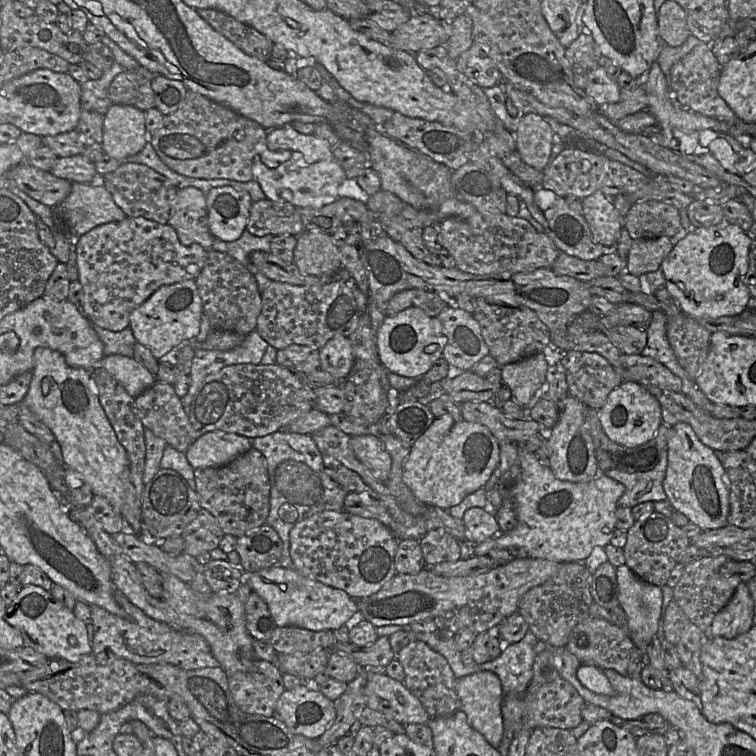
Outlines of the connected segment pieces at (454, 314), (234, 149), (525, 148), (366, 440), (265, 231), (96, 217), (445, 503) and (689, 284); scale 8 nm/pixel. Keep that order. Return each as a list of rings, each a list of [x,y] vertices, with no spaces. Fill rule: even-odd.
[[[449,304],[437,315],[437,320],[448,339],[442,355],[449,365],[471,370],[489,354],[480,325],[471,313]]]
[[[188,91],[183,105],[174,113],[164,116],[161,128],[150,136],[154,150],[164,164],[173,171],[196,179],[230,179],[248,182],[253,179],[252,165],[257,153],[268,150],[267,130],[229,107]]]
[[[534,113],[523,115],[514,136],[522,161],[539,171],[544,171],[551,161],[555,140],[555,134],[546,119]]]
[[[379,435],[351,436],[350,446],[356,458],[370,471],[372,476],[381,482],[386,482],[392,460]]]
[[[266,198],[252,203],[246,229],[258,237],[299,236],[305,231],[295,206],[276,204]]]
[[[99,182],[72,183],[70,194],[55,207],[60,229],[78,238],[95,227],[123,220],[126,215]]]
[[[442,415],[410,447],[402,480],[419,502],[447,510],[486,484],[498,465],[499,454],[500,443],[486,426]]]
[[[728,222],[693,229],[674,245],[661,264],[665,288],[678,300],[681,310],[694,319],[741,315],[751,297],[745,283],[750,245],[747,233]]]

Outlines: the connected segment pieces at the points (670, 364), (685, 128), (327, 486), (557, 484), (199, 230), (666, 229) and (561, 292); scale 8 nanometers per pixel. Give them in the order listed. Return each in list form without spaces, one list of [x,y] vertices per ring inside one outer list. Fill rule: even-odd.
[[[656,310],[652,312],[646,333],[647,344],[641,354],[653,358],[666,366],[673,374],[681,379],[683,387],[683,378],[687,378],[687,374],[676,359],[668,341],[667,318],[663,311]]]
[[[654,62],[644,75],[636,79],[640,79],[640,85],[643,86],[647,95],[648,104],[646,109],[658,122],[658,133],[653,133],[650,137],[654,138],[661,146],[672,151],[678,150],[678,140],[673,135],[674,127],[684,133],[701,129],[715,130],[716,135],[712,138],[715,141],[721,141],[722,134],[737,134],[737,129],[726,122],[682,107],[671,92],[668,79],[662,72],[658,62]]]
[[[276,431],[251,441],[266,461],[270,483],[270,511],[266,523],[278,533],[283,543],[278,565],[292,567],[289,551],[291,529],[315,513],[326,510],[344,511],[344,499],[348,492],[326,473],[322,455],[312,435]]]
[[[518,445],[518,463],[522,469],[522,481],[514,496],[516,525],[508,532],[500,532],[481,543],[472,544],[474,555],[488,555],[491,549],[525,550],[527,558],[540,558],[560,563],[585,562],[596,546],[606,547],[616,530],[618,500],[625,486],[605,474],[598,474],[587,482],[569,482],[557,479],[547,462],[531,455]]]
[[[195,187],[178,189],[170,209],[168,224],[176,230],[180,242],[185,246],[197,243],[210,250],[215,241],[208,225],[206,194]]]
[[[655,200],[633,203],[623,217],[623,227],[633,240],[673,237],[682,228],[680,210]]]
[[[385,233],[359,248],[360,260],[368,279],[369,314],[375,335],[386,318],[384,304],[395,294],[407,289],[431,291],[450,303],[459,295],[486,298],[489,302],[504,303],[513,307],[528,307],[552,331],[566,331],[572,320],[588,310],[592,294],[585,282],[570,276],[559,275],[551,268],[540,268],[531,272],[475,275],[457,267],[431,266],[414,258],[401,244]]]

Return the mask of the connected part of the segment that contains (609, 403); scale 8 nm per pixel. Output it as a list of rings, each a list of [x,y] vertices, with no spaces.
[[[634,381],[622,382],[613,389],[598,413],[602,428],[608,438],[626,447],[647,443],[655,436],[662,424],[659,402],[643,385]]]

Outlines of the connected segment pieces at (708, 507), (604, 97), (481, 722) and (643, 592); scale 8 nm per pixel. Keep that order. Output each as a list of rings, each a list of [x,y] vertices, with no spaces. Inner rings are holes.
[[[679,422],[671,427],[663,489],[673,509],[681,512],[702,530],[728,525],[729,487],[723,465],[714,450],[699,440],[688,423]]]
[[[597,64],[595,68],[588,71],[585,93],[598,106],[617,102],[620,89],[618,81],[612,79],[601,65]]]
[[[480,670],[457,678],[456,691],[461,703],[460,710],[466,714],[469,725],[483,735],[491,746],[498,748],[504,733],[502,715],[504,692],[500,678],[491,671]]]
[[[627,565],[616,567],[616,576],[619,604],[627,616],[629,637],[641,654],[647,654],[648,643],[656,635],[661,618],[661,588],[638,578]]]

